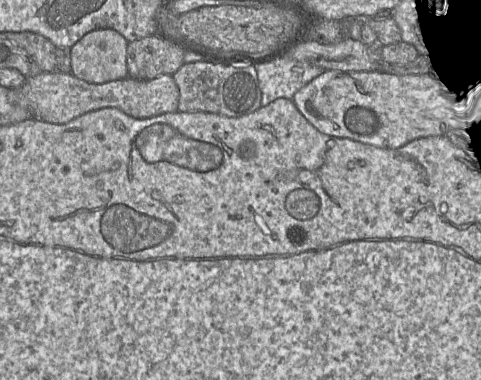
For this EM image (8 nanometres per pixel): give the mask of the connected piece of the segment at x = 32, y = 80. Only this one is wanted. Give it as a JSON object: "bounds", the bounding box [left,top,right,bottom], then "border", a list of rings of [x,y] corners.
{"bounds":[20,72,179,124],"border":[[[41,72],[26,77],[20,87],[21,99],[32,111],[34,119],[53,124],[66,124],[88,112],[114,107],[134,118],[150,118],[178,111],[179,89],[171,75],[162,75],[152,80],[137,80],[130,77],[103,84],[88,83],[72,73]]]}

